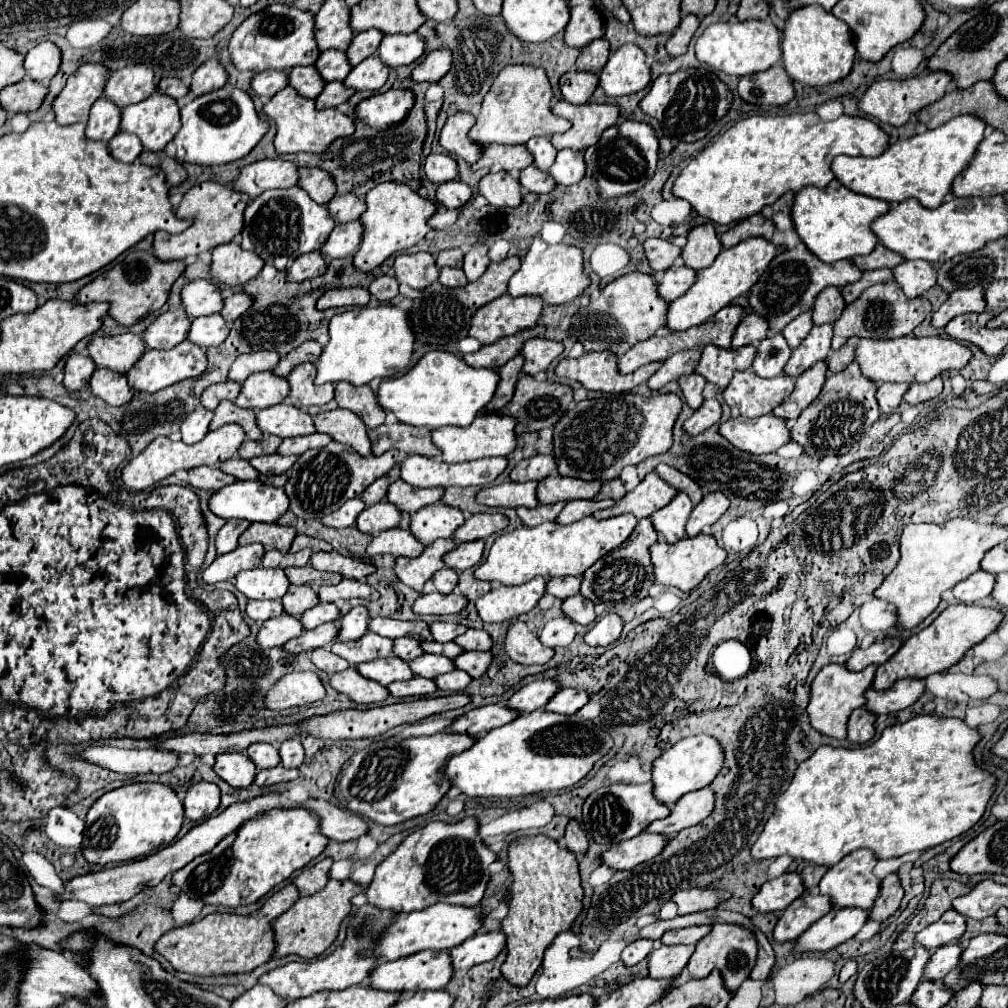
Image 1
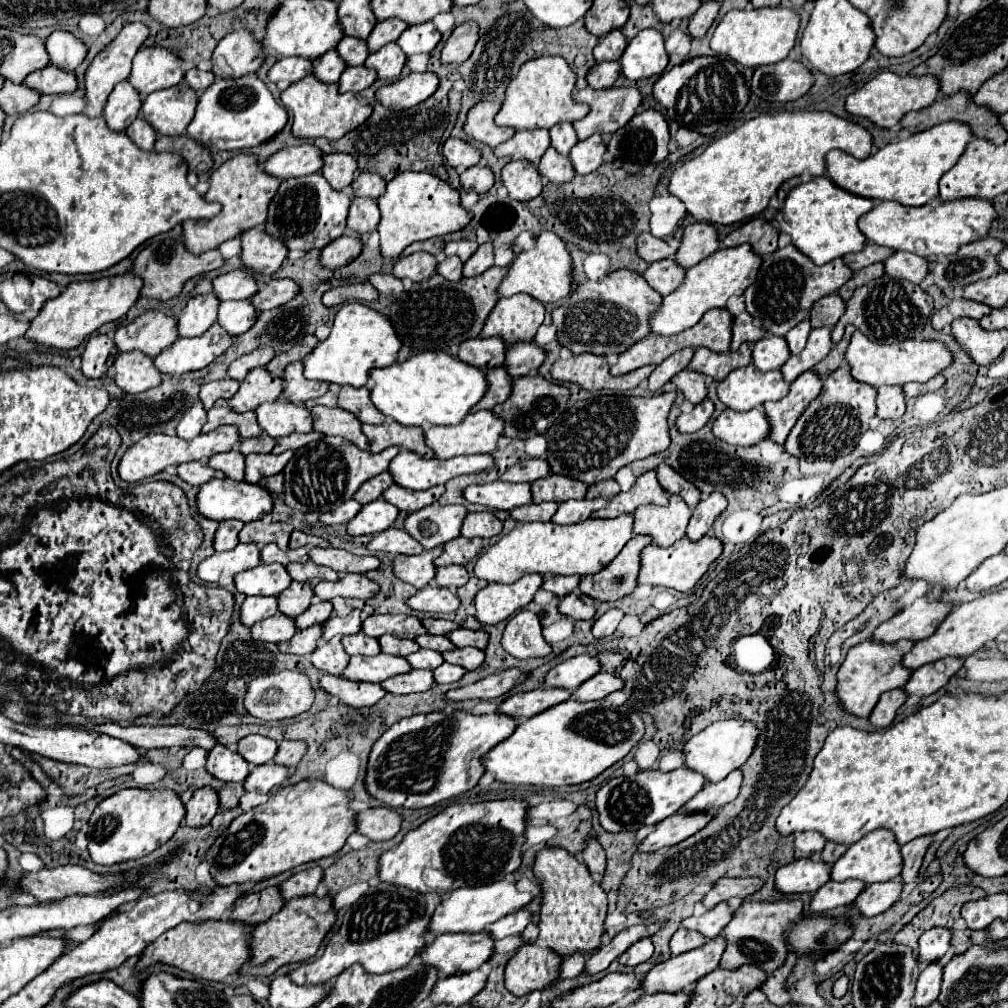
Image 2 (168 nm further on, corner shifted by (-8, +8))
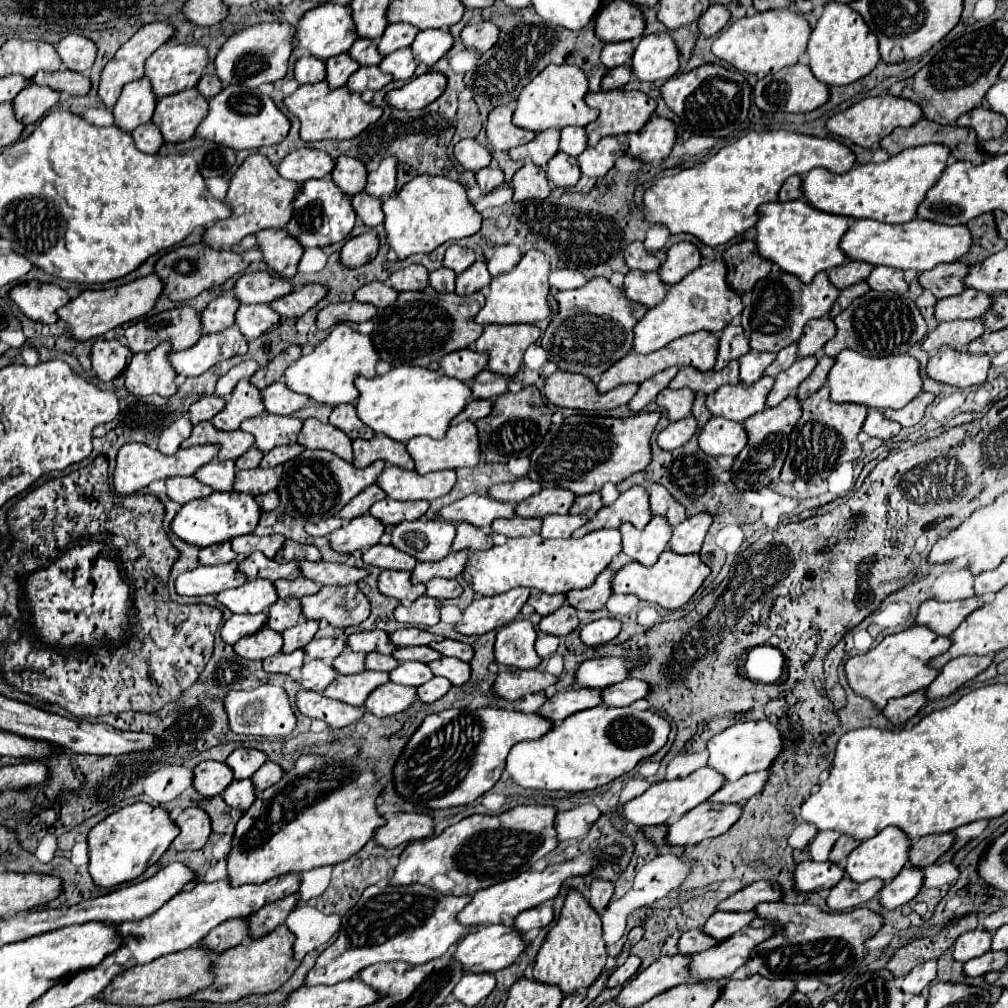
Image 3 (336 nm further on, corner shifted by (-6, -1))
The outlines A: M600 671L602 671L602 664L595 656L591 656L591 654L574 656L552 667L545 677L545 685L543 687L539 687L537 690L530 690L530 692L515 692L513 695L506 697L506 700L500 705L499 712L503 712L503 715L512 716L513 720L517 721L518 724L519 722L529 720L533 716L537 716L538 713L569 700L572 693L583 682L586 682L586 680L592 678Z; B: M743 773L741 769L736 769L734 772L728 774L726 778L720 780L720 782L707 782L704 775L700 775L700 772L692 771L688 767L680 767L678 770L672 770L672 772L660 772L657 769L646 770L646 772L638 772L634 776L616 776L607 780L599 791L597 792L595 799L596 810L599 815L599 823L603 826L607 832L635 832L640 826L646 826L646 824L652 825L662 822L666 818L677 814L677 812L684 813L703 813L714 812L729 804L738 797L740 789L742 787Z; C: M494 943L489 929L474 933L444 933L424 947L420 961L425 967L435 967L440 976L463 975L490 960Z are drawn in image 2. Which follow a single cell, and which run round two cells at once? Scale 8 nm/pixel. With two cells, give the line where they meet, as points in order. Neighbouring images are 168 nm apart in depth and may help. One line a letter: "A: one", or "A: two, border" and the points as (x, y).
A: two, border (544, 686), (566, 687), (572, 692)
B: two, border (707, 783), (692, 797), (679, 811)
C: one

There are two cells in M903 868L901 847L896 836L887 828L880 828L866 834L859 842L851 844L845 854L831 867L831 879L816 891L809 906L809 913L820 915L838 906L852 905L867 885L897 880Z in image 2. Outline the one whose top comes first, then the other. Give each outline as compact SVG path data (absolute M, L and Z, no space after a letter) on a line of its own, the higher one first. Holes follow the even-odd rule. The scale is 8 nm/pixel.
M880 828L866 834L859 842L851 844L845 854L831 867L831 880L845 882L855 879L864 881L867 885L897 880L903 868L901 847L897 844L896 836L887 828Z
M830 879L812 895L808 914L820 915L838 906L852 905L866 887L867 883L860 880L835 882Z

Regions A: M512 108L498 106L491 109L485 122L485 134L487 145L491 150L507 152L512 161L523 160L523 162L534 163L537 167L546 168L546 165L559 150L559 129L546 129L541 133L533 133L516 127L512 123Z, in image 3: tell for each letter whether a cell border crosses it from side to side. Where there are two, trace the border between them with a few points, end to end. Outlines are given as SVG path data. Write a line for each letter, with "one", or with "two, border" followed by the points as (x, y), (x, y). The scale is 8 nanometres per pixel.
A: two, border (537, 134), (528, 141), (514, 146), (507, 152)

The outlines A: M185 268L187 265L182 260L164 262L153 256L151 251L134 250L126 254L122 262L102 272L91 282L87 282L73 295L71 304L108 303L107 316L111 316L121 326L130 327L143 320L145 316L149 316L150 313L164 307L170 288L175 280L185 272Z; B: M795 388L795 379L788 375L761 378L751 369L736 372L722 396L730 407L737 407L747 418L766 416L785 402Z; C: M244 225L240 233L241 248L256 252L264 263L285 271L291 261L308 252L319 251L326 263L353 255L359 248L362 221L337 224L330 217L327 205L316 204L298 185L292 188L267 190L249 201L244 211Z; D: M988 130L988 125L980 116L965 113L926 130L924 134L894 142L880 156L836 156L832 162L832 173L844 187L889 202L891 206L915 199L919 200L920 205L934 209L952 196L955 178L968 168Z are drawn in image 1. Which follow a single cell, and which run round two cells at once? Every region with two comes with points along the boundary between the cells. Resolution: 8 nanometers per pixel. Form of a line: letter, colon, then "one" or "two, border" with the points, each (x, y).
A: one
B: one
C: two, border (335, 223), (325, 241), (318, 248), (319, 250)
D: one

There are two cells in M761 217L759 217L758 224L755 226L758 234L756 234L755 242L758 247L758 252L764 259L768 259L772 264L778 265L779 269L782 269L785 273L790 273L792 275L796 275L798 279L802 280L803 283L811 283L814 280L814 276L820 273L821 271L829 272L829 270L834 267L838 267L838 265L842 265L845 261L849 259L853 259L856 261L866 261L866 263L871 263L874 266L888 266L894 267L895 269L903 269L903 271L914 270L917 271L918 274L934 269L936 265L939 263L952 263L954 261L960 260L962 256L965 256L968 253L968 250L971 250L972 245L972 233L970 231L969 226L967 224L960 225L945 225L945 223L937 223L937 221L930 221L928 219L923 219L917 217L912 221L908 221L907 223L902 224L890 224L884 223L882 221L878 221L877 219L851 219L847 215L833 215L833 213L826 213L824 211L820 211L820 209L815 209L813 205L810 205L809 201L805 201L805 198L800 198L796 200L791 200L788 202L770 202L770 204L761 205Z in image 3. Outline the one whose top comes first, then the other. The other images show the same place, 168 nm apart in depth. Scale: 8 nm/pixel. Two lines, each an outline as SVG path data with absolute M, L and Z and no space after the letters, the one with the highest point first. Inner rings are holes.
M805 198L791 200L788 202L770 202L770 204L761 205L761 217L755 226L758 234L756 234L755 242L758 252L764 259L768 259L772 264L778 265L785 273L796 275L803 283L811 283L814 276L821 271L829 272L829 270L838 265L842 265L848 260L847 254L842 251L840 240L848 231L851 218L847 215L833 215L815 209Z
M917 217L912 221L902 224L890 224L878 221L877 219L852 219L848 231L840 240L842 251L847 254L849 259L856 261L866 261L874 266L888 266L895 269L903 269L903 271L914 270L918 274L934 269L939 263L952 263L960 260L962 256L971 250L972 233L967 224L945 225L945 223L937 223Z

